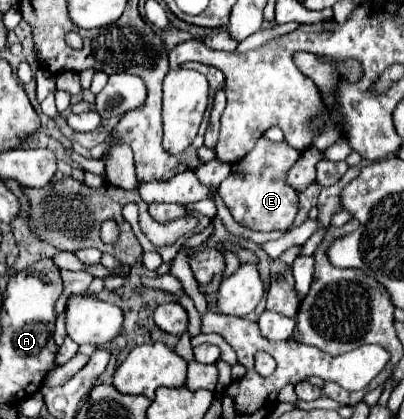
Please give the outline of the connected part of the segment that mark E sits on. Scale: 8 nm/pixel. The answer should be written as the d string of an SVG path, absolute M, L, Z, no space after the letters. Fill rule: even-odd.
M260 137L256 147L244 159L232 163L232 173L220 183L218 195L240 225L262 233L292 227L298 213L298 193L286 183L286 175L298 157L300 151L286 141L272 143L266 137Z

